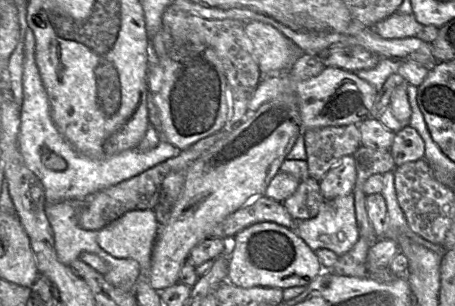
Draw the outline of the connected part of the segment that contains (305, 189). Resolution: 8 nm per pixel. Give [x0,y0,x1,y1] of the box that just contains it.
[282,177,326,220]

